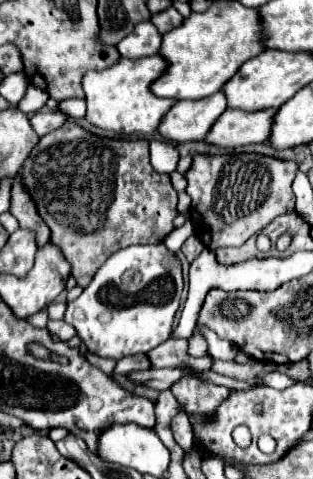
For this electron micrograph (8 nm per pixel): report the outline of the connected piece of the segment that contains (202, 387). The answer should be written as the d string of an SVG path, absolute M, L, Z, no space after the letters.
M185 376L171 386L171 392L181 404L181 408L199 414L211 414L213 408L227 396L227 390L229 388L225 386L209 384L193 376Z

